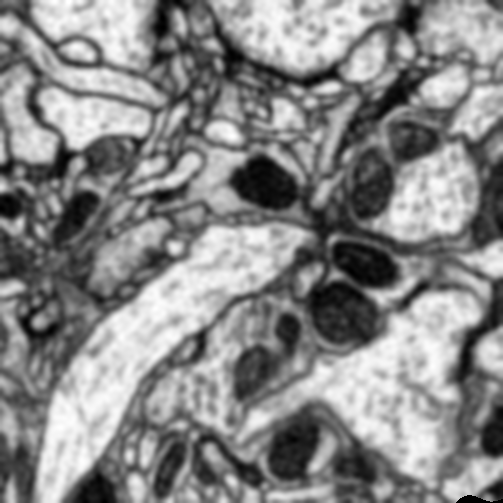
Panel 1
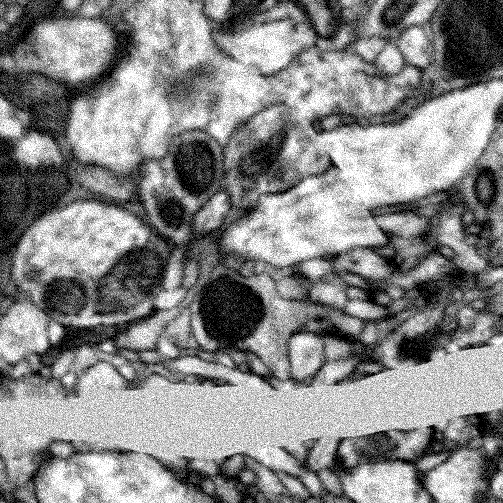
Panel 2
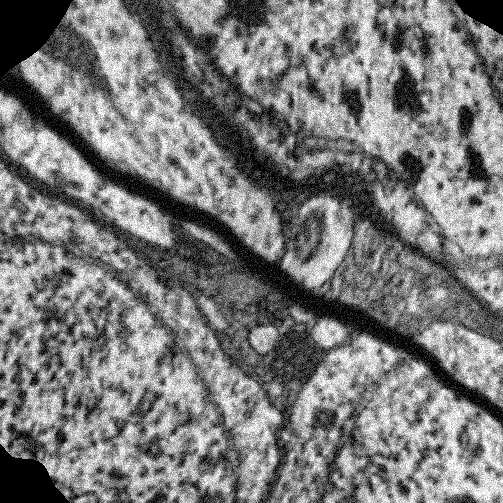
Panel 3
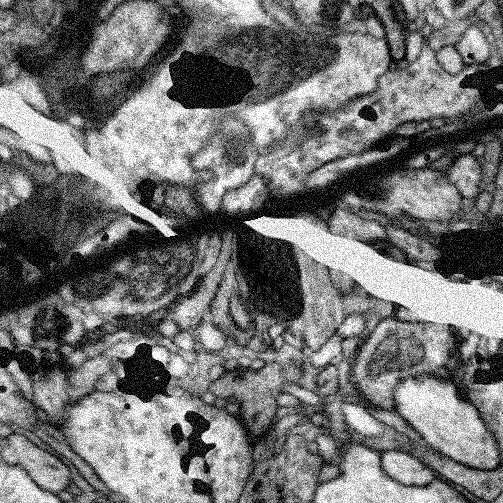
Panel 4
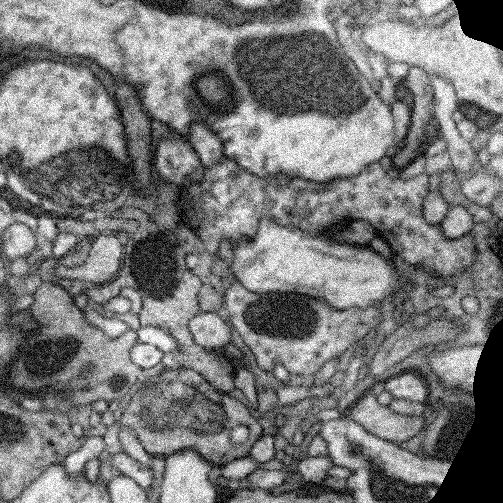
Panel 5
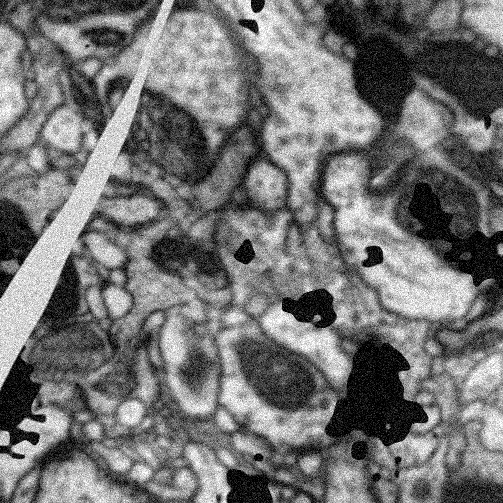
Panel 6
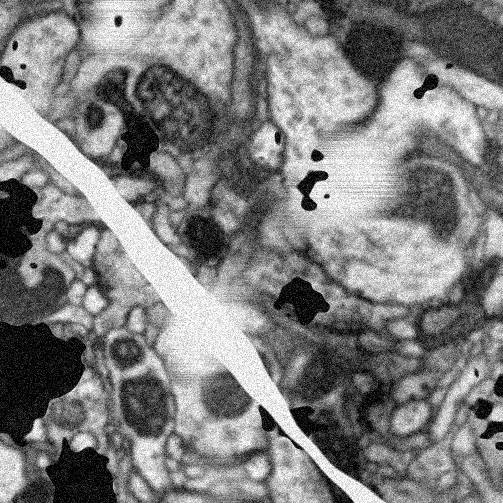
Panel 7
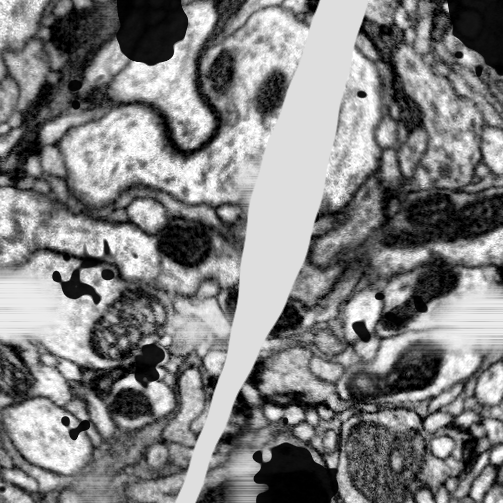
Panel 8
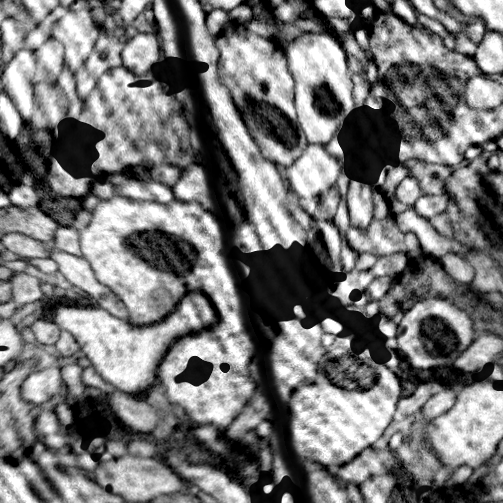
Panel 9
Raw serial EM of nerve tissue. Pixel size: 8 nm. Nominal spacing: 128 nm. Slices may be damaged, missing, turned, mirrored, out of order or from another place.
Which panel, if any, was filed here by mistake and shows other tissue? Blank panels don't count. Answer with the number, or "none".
3

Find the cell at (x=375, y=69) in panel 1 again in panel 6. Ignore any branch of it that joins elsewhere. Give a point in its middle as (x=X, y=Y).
(x=63, y=133)

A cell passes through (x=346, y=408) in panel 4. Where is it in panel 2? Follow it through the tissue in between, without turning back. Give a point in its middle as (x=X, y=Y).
(x=293, y=485)

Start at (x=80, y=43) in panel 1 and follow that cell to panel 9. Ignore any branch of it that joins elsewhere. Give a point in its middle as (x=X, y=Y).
(x=491, y=54)

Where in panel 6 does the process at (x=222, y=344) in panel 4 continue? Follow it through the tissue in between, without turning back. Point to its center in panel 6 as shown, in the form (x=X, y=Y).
(x=119, y=169)

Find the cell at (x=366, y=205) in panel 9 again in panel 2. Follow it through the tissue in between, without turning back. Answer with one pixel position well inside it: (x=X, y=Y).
(x=324, y=292)

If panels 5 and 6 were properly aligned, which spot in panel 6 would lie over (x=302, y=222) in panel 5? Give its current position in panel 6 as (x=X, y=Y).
(x=352, y=314)

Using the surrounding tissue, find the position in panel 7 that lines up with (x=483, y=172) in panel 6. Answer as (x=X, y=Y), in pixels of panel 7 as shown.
(x=468, y=149)

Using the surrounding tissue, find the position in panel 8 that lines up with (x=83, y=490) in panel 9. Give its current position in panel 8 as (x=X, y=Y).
(x=26, y=28)

